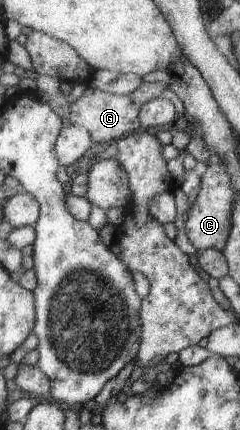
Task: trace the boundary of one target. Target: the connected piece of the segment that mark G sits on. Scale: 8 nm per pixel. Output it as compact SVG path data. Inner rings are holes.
M144 82L136 91L117 96L108 92L86 87L84 93L71 104L68 115L71 124L86 128L96 143L114 141L114 139L125 138L129 134L141 131L142 123L139 116L140 110L149 101L162 95L168 85L160 82Z

